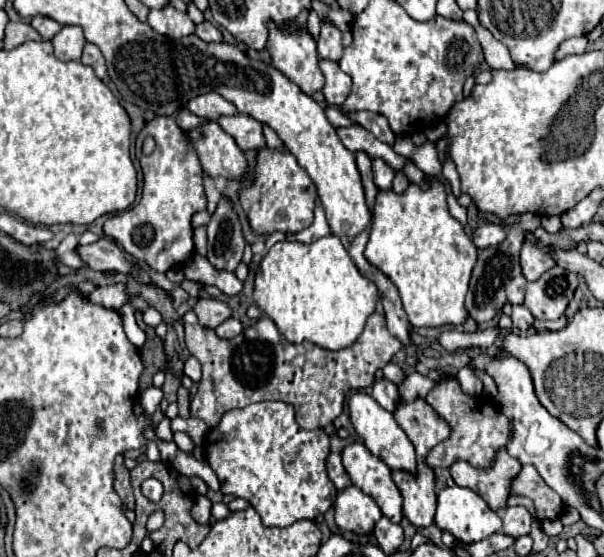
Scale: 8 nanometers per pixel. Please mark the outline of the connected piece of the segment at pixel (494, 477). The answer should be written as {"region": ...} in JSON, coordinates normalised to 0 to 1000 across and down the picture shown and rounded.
{"region":[[[836,804],[829,808],[829,822],[823,822],[813,840],[783,840],[776,829],[757,826],[743,844],[757,873],[776,876],[790,883],[813,916],[829,916],[839,908],[839,894],[846,887],[846,865],[863,847],[863,833],[839,815]]]}

